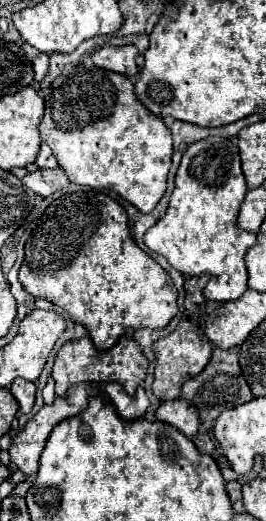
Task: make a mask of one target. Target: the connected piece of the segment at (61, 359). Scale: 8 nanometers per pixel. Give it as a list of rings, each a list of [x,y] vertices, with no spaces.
[[[83,337],[79,341],[67,341],[55,355],[51,377],[55,381],[55,393],[59,397],[67,395],[69,385],[75,383],[119,383],[129,395],[135,395],[135,389],[143,383],[147,373],[147,357],[139,349],[139,345],[133,339],[121,337],[115,347],[109,351],[97,351],[93,341],[89,337]]]

